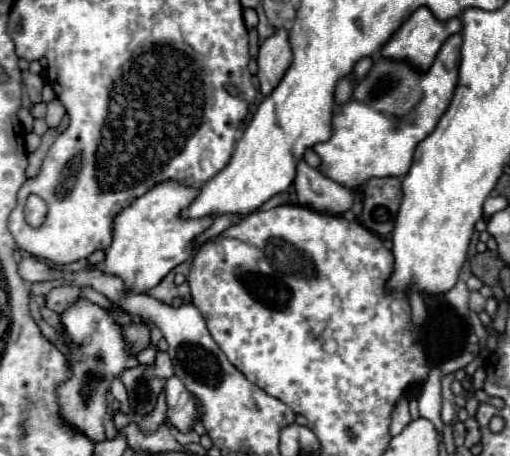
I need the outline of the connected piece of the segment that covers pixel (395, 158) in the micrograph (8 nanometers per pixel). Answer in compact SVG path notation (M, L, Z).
M452 34L436 54L432 66L426 72L420 72L412 68L404 60L390 60L390 58L376 58L370 72L356 84L352 100L338 106L332 114L332 136L326 142L314 144L314 152L320 156L318 172L322 172L326 178L354 190L368 182L370 178L386 178L386 176L398 176L404 178L412 164L414 148L420 140L424 140L432 130L434 124L440 120L440 116L446 112L456 80L458 80L458 62L460 62L460 46L462 36Z

